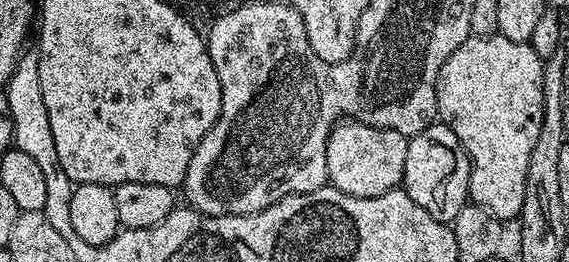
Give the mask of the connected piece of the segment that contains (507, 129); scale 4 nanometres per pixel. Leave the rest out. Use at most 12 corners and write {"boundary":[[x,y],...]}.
{"boundary":[[466,39],[441,65],[438,122],[471,158],[469,199],[525,201],[541,133],[530,43]]}

